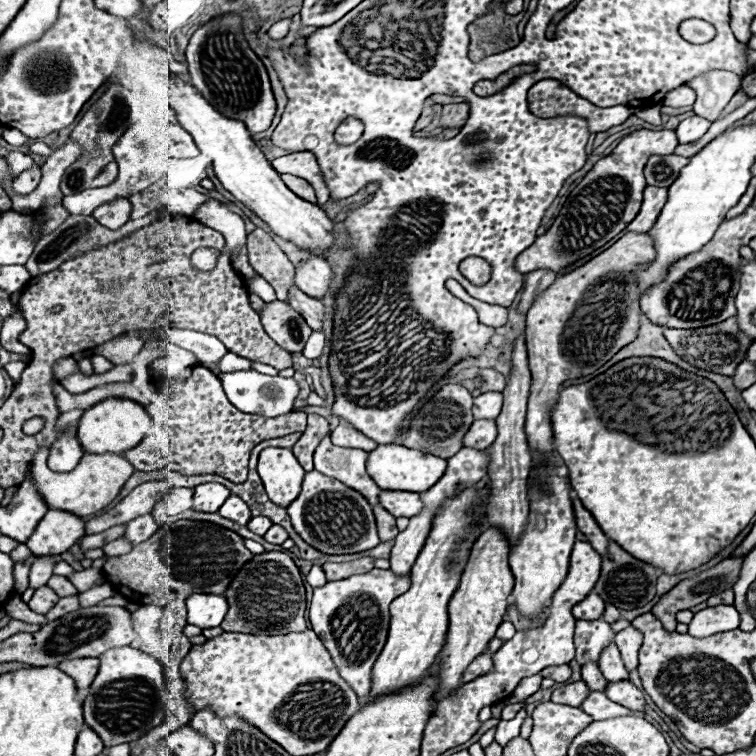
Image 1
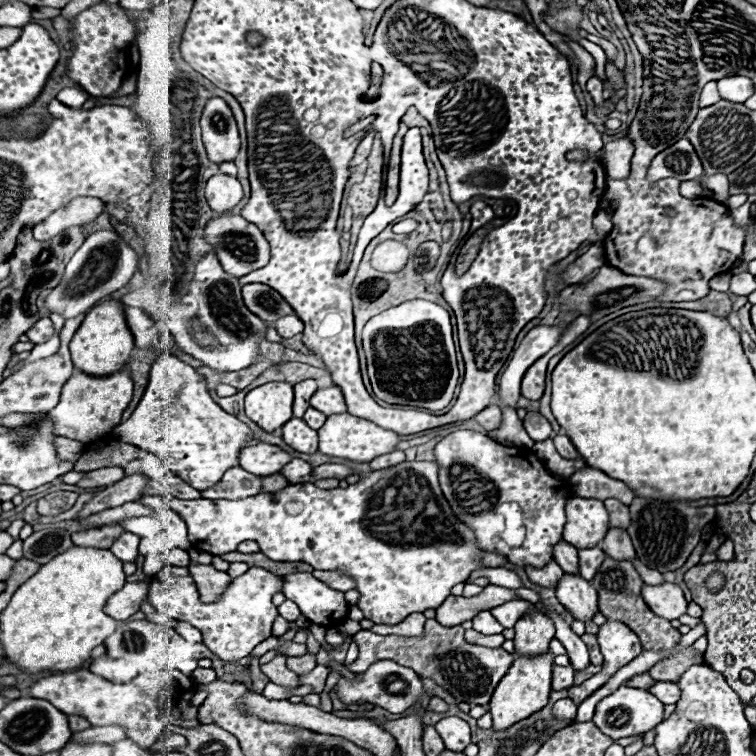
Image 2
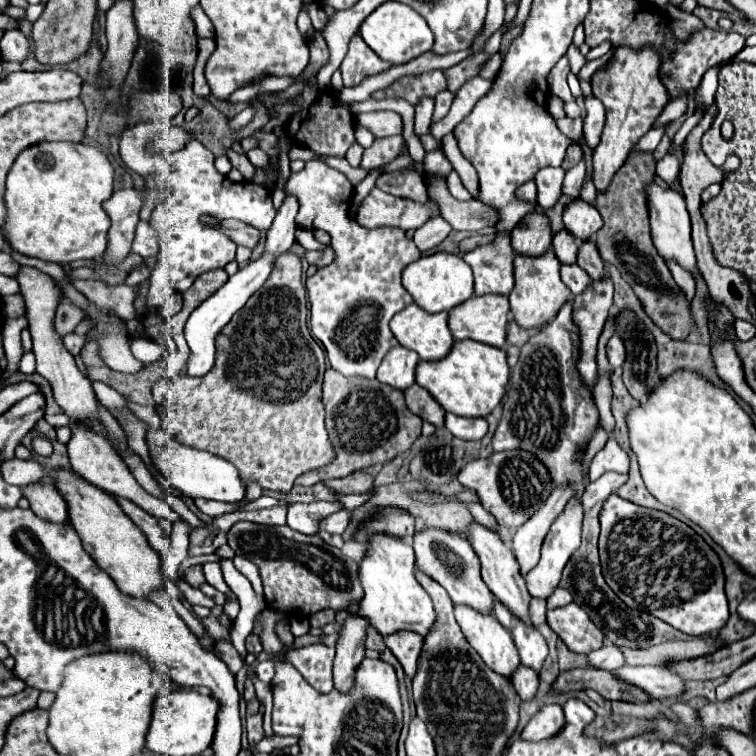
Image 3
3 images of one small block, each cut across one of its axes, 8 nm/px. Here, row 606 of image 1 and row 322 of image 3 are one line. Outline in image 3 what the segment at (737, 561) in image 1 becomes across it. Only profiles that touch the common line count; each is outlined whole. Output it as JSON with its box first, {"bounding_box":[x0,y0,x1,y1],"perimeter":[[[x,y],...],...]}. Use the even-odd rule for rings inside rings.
{"bounding_box":[596,152,692,340],"perimeter":[[[632,152],[620,172],[614,176],[608,192],[598,194],[596,208],[604,220],[604,228],[596,234],[596,248],[606,264],[614,264],[622,278],[632,286],[640,298],[644,312],[652,322],[670,338],[686,340],[692,330],[690,306],[674,282],[664,258],[652,248],[650,224],[648,224],[648,200],[646,186],[656,178],[656,158],[652,152]]]}

